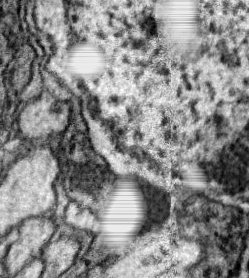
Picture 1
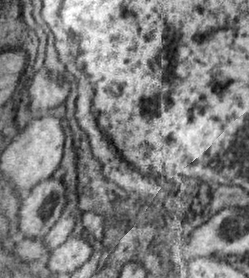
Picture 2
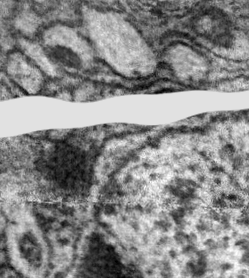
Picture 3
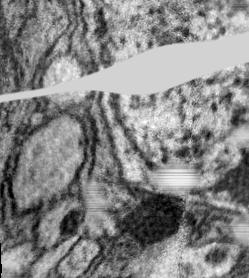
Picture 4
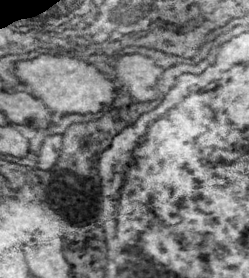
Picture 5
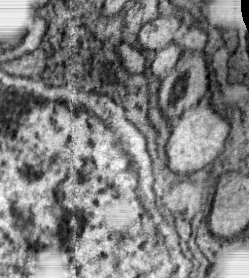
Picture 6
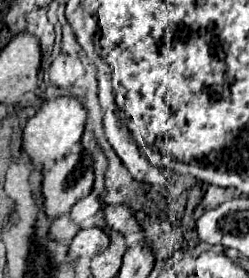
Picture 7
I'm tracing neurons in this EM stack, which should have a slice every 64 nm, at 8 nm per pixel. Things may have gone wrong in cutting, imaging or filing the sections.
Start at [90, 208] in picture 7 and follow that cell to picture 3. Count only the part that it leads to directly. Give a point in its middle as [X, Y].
[46, 65]

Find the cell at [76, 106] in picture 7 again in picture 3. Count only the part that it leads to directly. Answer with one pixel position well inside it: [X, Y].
[119, 43]

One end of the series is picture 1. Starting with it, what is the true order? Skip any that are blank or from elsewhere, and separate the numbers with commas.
1, 5, 4, 3, 2, 6, 7

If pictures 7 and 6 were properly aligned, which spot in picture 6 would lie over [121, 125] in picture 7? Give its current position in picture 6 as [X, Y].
[126, 156]

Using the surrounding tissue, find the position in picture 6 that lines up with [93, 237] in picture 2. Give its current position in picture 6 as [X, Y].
[138, 45]

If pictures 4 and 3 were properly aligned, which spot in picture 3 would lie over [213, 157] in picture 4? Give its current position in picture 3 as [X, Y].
[128, 230]

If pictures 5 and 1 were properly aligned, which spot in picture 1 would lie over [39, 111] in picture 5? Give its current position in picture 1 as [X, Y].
[46, 213]

